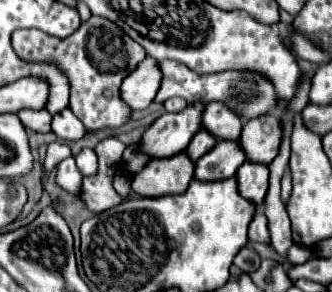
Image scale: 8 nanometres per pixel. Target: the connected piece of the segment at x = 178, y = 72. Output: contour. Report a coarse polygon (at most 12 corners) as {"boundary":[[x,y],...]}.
{"boundary":[[160,61],[158,103],[222,101],[244,121],[272,113],[274,87],[256,73],[198,75]]}

